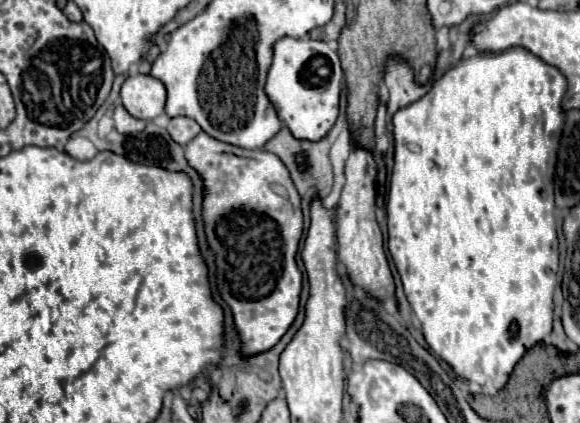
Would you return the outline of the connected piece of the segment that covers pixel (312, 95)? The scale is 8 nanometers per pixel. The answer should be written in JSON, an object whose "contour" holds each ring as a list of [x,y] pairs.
{"contour":[[[281,38],[275,44],[265,92],[295,138],[321,140],[339,114],[339,86],[343,70],[333,44],[311,38]]]}

